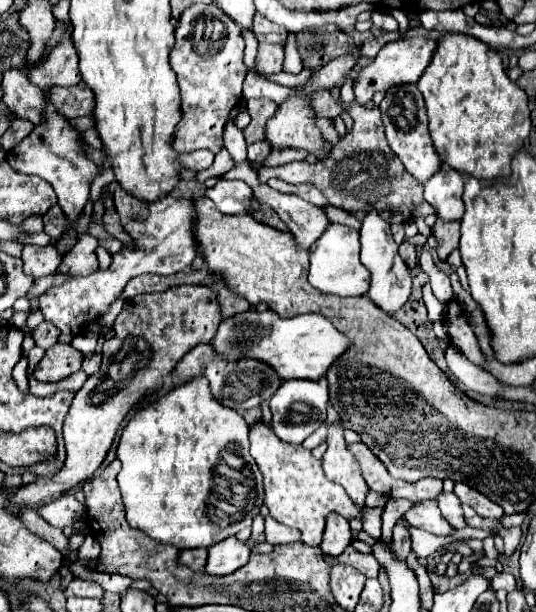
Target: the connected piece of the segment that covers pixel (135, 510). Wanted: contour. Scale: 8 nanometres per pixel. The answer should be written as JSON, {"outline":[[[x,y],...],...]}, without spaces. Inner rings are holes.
{"outline":[[[194,378],[192,382],[186,382],[184,386],[170,390],[166,396],[160,396],[156,402],[140,408],[136,416],[122,430],[120,444],[116,450],[118,460],[122,462],[118,484],[126,506],[128,524],[146,532],[156,542],[172,544],[178,550],[210,548],[220,540],[238,534],[242,528],[250,526],[254,514],[260,512],[264,500],[264,490],[258,478],[254,478],[252,474],[242,476],[240,484],[230,482],[218,474],[214,478],[214,470],[222,460],[222,450],[226,450],[230,444],[240,446],[240,456],[242,458],[249,456],[249,462],[252,462],[253,458],[250,453],[248,454],[248,446],[250,446],[248,430],[250,426],[236,410],[228,410],[212,398],[208,390],[208,382],[204,382],[204,378]],[[228,502],[232,506],[240,504],[238,508],[244,510],[232,510]]]}

